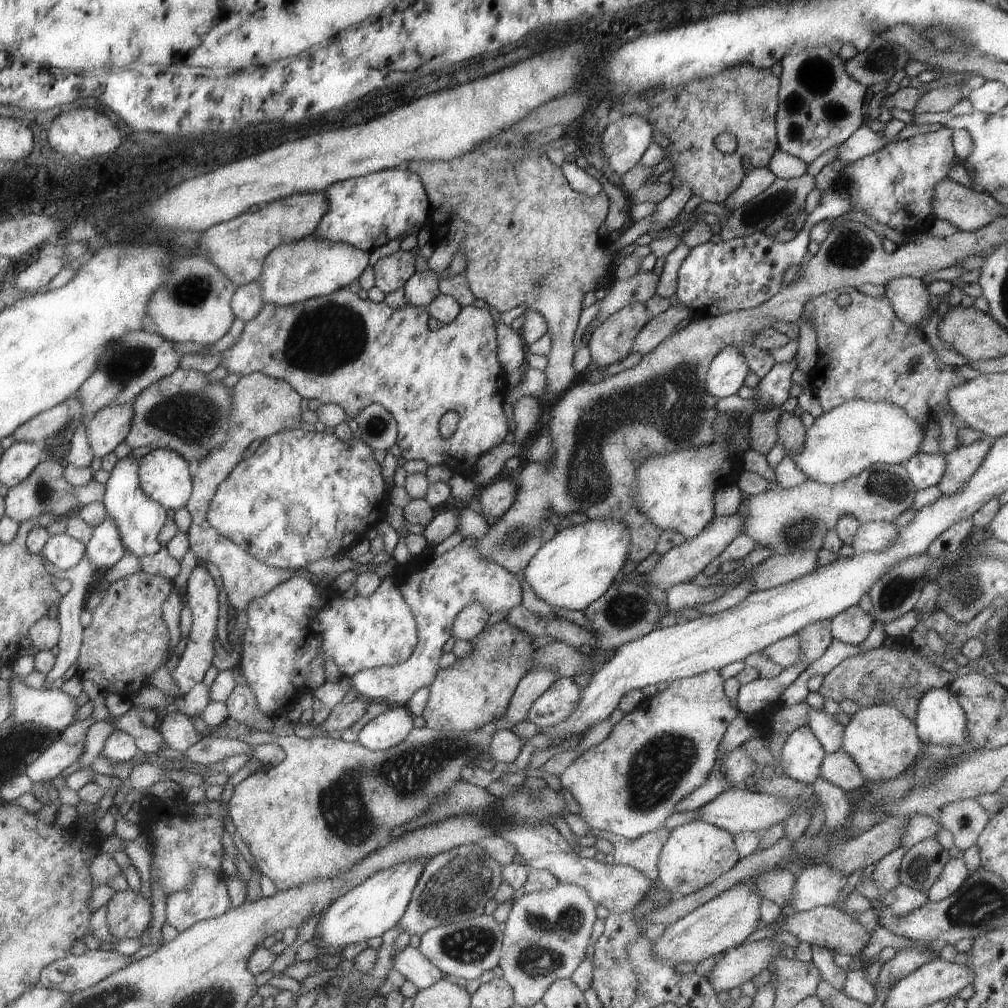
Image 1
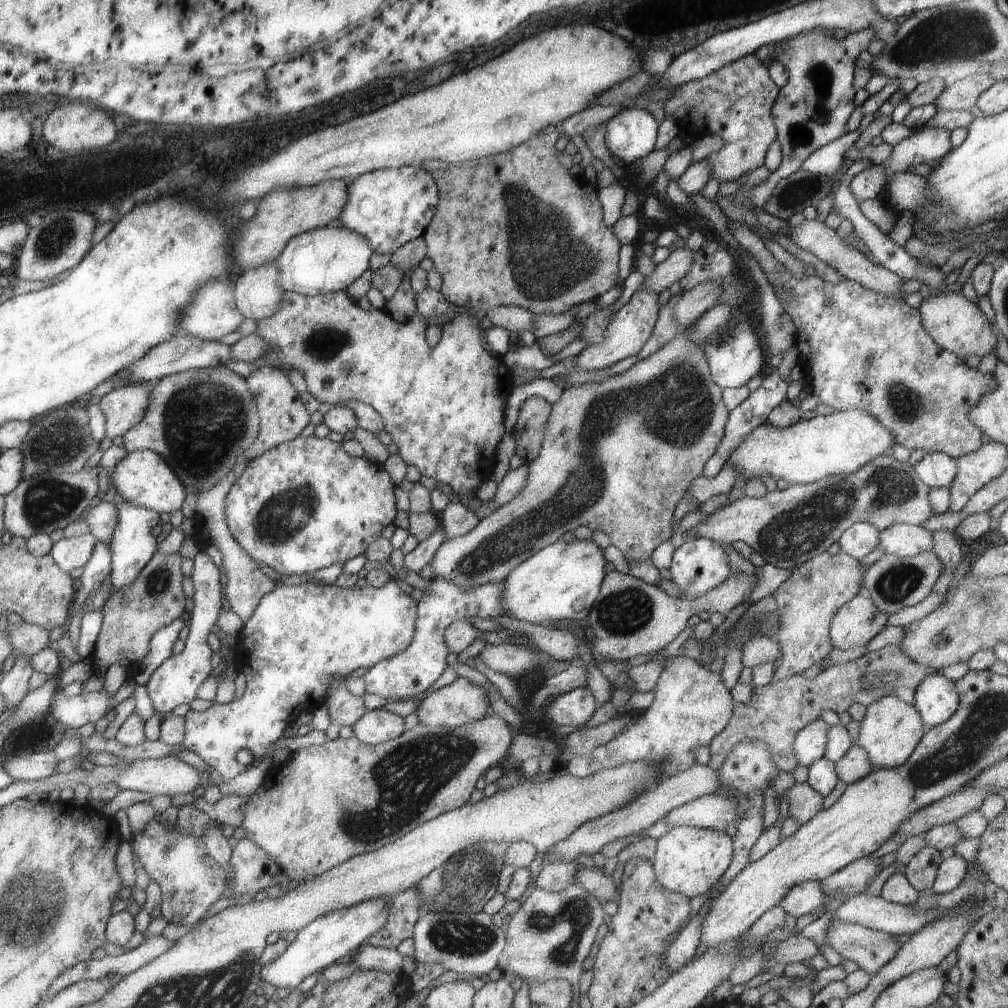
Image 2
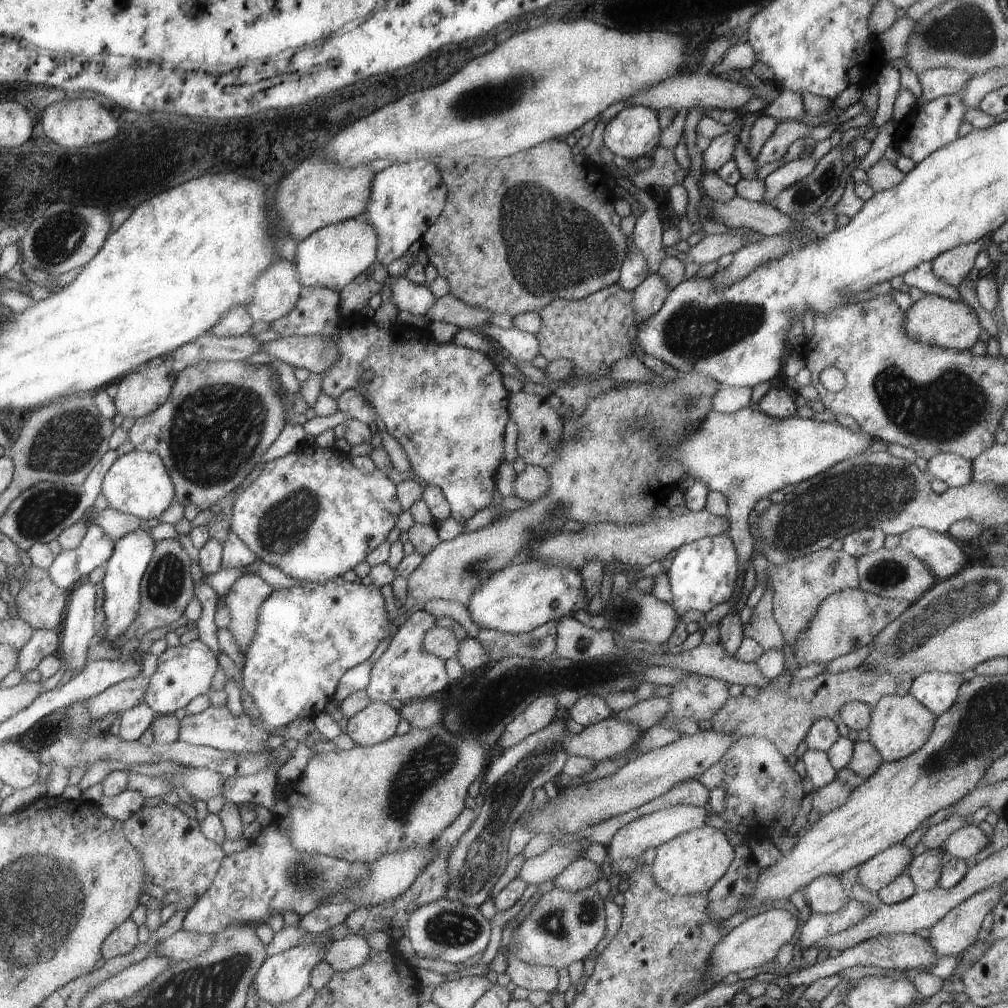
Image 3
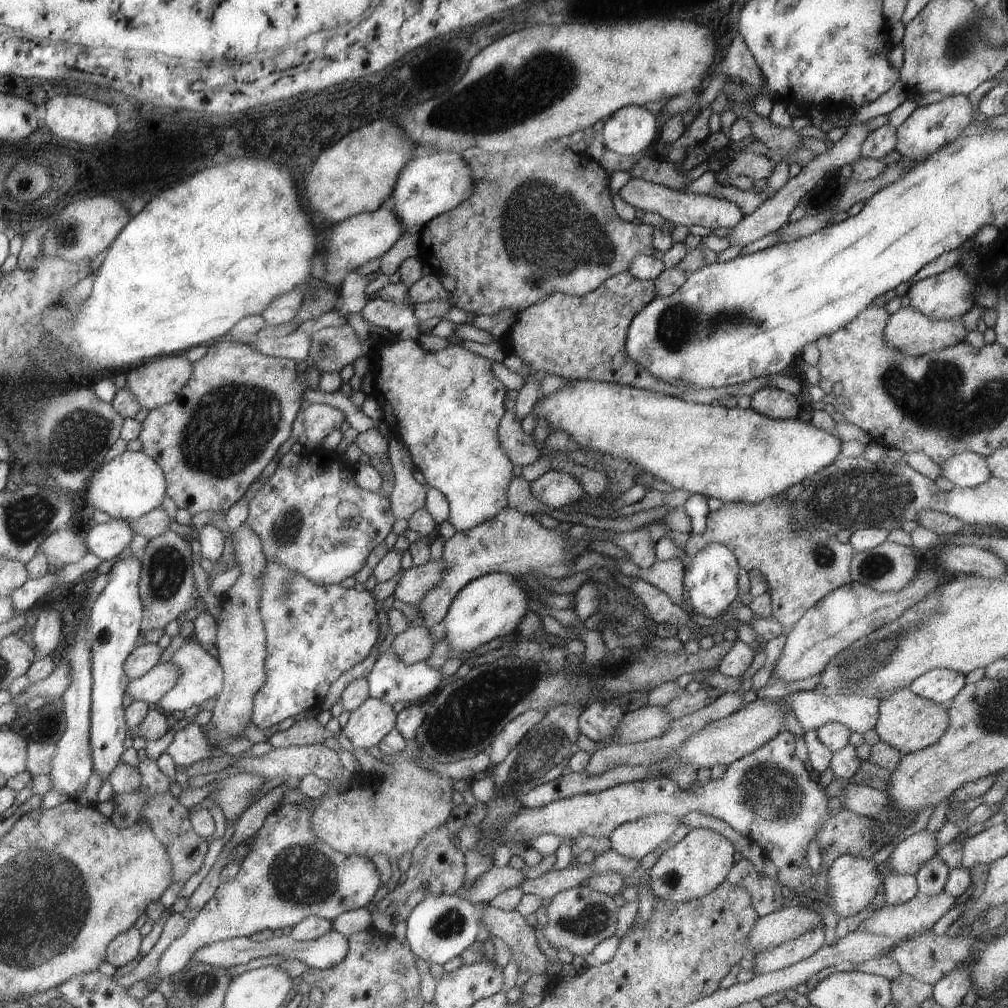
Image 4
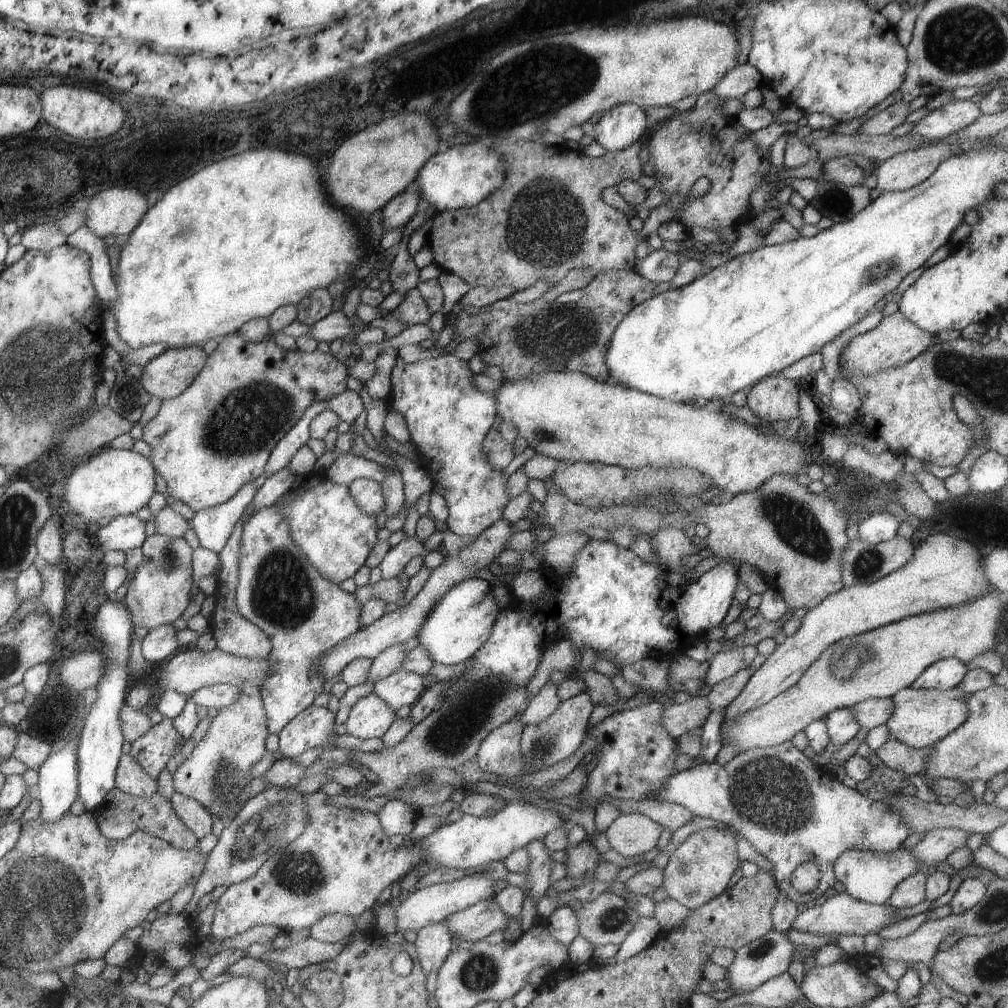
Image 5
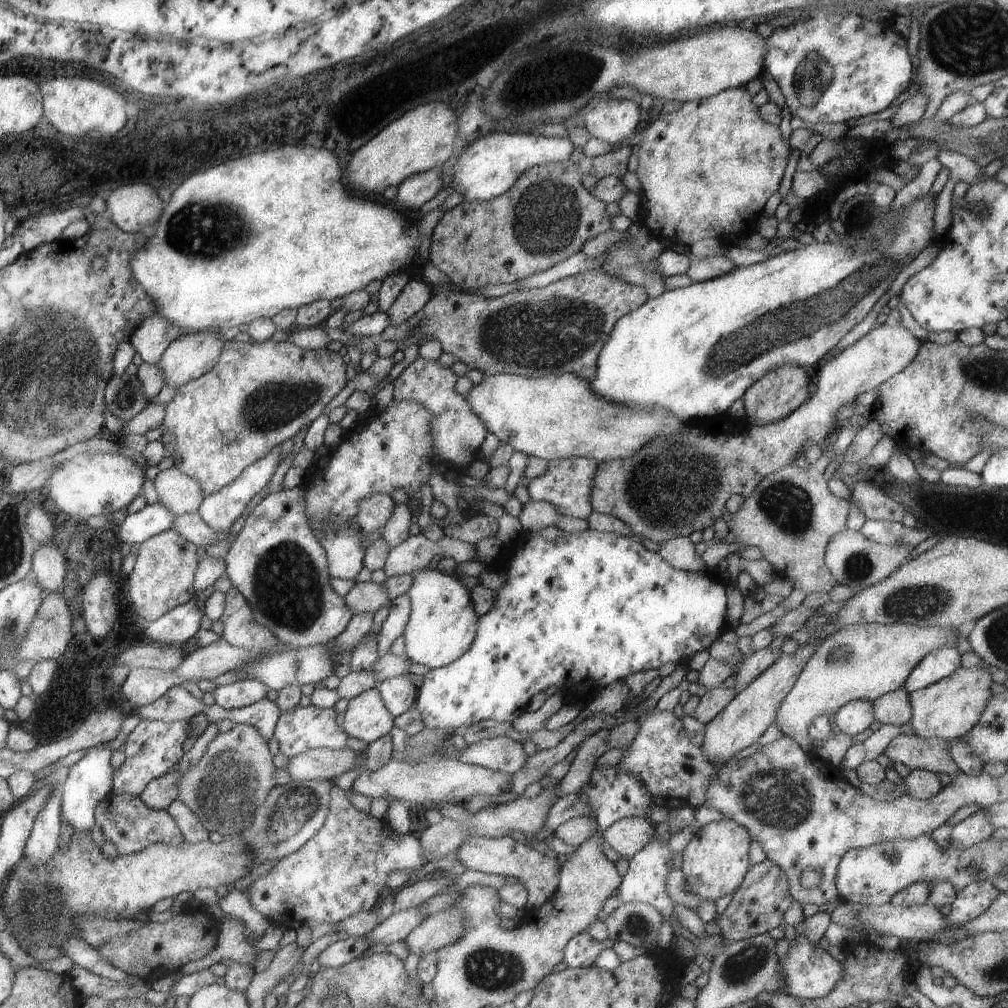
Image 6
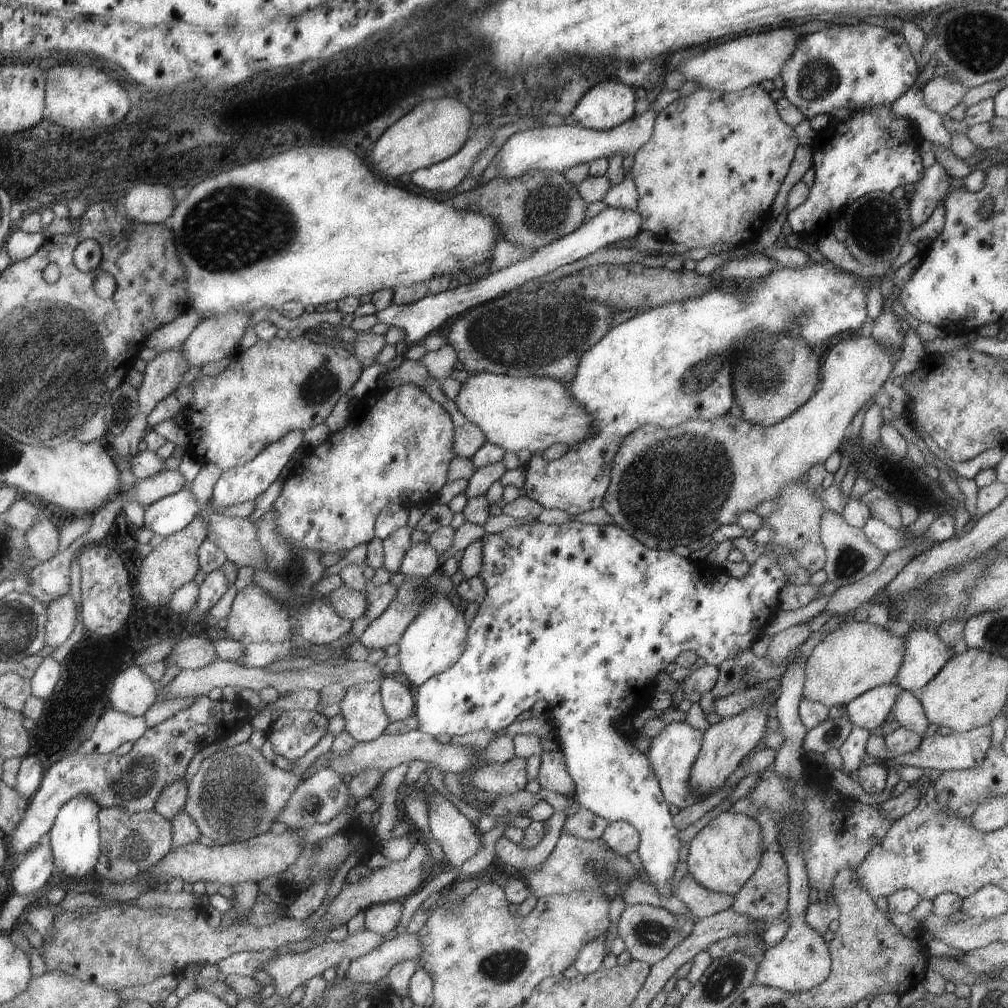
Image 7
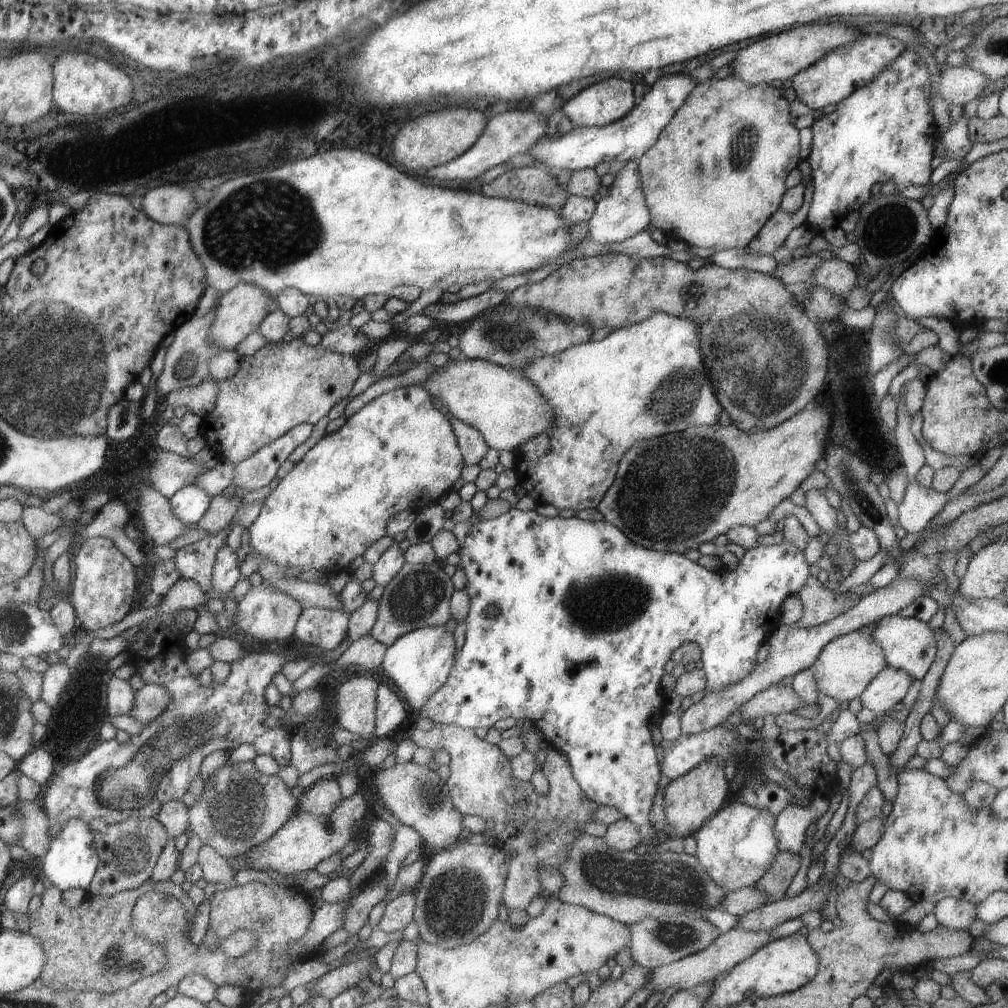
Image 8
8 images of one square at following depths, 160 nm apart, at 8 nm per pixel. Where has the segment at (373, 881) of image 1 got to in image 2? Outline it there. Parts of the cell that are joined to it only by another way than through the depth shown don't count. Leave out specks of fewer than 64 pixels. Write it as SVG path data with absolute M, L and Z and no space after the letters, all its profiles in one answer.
M389 897L385 899L365 899L364 901L358 902L356 905L318 916L315 920L312 920L309 924L306 924L296 932L295 938L293 938L287 945L287 948L285 948L277 958L274 958L271 962L261 967L260 980L276 988L294 989L305 976L320 971L322 968L333 963L334 960L339 960L341 956L345 956L348 951L356 949L357 946L365 942L367 936L373 934L380 926L383 926L386 912L388 911L388 907L386 906L386 900L388 898Z

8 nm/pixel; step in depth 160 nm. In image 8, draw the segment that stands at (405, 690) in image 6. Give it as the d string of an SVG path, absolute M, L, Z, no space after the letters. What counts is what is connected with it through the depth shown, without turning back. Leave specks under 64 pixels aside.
M379 684L375 700L374 734L377 738L384 739L389 737L395 728L405 725L408 708L387 684Z

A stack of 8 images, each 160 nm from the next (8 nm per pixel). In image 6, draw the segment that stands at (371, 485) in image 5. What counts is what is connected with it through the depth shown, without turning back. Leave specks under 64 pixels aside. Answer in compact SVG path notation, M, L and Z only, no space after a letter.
M381 493L372 494L358 506L358 515L356 516L358 528L364 536L382 530L385 523L391 518L394 503L389 495Z

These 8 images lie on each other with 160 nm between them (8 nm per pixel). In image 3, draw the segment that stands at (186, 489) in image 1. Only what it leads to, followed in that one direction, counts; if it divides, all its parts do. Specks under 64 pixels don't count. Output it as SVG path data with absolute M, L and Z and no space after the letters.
M133 450L119 455L107 469L101 481L100 494L105 498L107 507L147 521L157 518L171 506L174 488L163 461L155 453Z

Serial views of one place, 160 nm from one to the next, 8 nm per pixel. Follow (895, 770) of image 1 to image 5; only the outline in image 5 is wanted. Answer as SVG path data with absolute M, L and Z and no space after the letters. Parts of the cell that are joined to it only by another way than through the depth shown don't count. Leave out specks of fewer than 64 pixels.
M960 684L945 690L912 689L910 686L899 690L891 697L894 709L891 718L886 722L889 736L916 749L934 745L965 722L968 717L967 696L969 693Z

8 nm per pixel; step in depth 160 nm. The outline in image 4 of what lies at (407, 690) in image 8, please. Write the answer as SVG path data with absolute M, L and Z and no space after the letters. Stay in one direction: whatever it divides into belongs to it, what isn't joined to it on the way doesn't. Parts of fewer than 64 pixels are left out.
M489 573L474 578L458 590L448 606L445 616L440 620L443 622L445 637L449 645L449 656L441 665L440 672L451 676L459 666L465 666L462 659L466 655L473 654L473 650L481 644L487 644L493 638L503 637L516 633L517 623L527 611L526 596L530 593L524 592L519 583L507 573Z

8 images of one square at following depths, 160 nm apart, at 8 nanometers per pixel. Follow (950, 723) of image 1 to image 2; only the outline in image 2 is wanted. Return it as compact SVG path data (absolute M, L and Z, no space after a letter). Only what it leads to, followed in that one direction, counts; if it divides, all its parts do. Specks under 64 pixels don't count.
M927 673L915 687L913 704L925 728L945 722L959 706L955 683L943 673Z

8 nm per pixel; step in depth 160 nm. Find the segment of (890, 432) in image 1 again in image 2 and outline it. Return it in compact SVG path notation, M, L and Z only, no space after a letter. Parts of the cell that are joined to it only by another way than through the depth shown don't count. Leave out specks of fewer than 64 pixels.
M849 409L846 411L835 411L828 415L817 415L805 420L797 419L797 422L779 428L769 422L757 425L750 430L741 442L729 453L724 464L735 468L739 477L734 481L734 487L743 488L746 482L753 479L763 480L764 476L770 476L775 482L783 481L788 485L802 485L828 477L830 474L847 474L857 470L872 458L880 454L890 454L891 445L894 445L892 434L881 426L877 419L874 419L865 411Z

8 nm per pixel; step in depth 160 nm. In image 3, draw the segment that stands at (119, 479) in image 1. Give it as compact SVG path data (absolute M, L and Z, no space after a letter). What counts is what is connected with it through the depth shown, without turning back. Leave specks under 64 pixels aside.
M137 529L114 542L111 556L106 560L104 577L100 583L103 588L102 610L104 614L103 636L100 644L109 646L135 620L140 607L140 580L153 552L154 542L147 535L149 530Z

